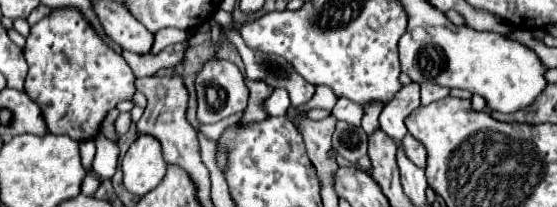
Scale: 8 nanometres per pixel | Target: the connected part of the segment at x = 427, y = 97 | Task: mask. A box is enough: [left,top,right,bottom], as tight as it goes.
[422,83,450,105]

